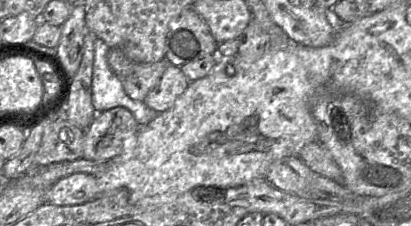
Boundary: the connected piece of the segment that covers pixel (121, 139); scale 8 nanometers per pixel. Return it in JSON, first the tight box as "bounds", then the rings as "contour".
{"bounds":[83,107,139,162],"contour":[[[124,107],[97,113],[85,131],[83,159],[100,162],[118,156],[124,142],[133,137],[139,128],[132,113]]]}

